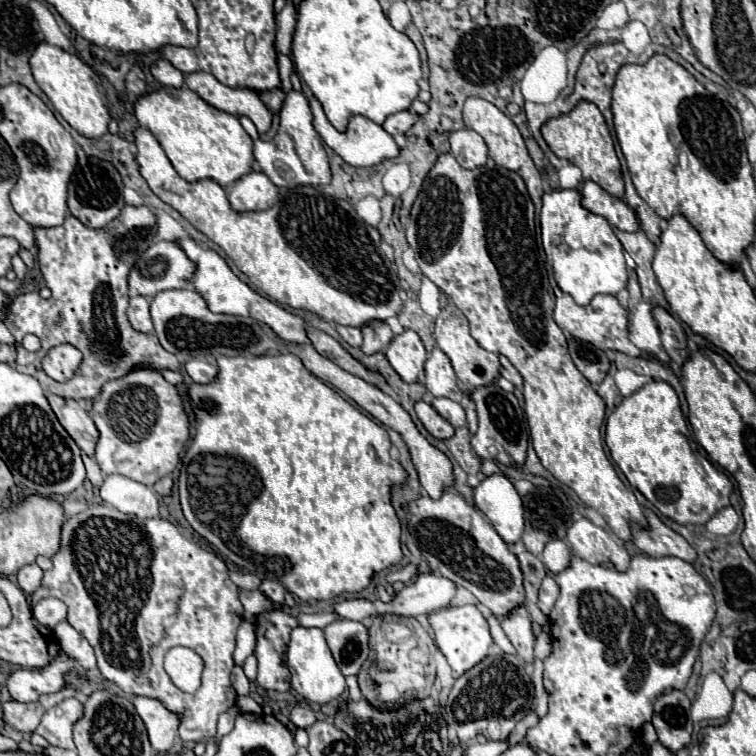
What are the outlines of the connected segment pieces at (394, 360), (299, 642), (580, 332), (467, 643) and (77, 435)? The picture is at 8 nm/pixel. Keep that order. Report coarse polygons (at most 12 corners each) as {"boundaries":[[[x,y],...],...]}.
{"boundaries":[[[417,333],[391,341],[385,357],[405,383],[425,371],[427,351]],[[321,629],[289,641],[291,687],[327,705],[345,689]],[[559,293],[553,319],[603,351],[647,357],[627,337],[627,311],[613,295],[581,307]],[[477,605],[429,613],[433,641],[461,677],[493,637]],[[53,393],[47,401],[59,423],[89,457],[99,431],[75,401]]]}

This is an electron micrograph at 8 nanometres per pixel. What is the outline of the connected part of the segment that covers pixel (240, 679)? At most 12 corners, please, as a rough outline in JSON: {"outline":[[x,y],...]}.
{"outline":[[241,667],[231,671],[231,685],[237,695],[249,693],[249,679]]}

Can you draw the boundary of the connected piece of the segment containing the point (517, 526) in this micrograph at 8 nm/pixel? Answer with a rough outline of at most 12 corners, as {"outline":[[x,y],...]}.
{"outline":[[505,475],[475,489],[475,505],[499,537],[523,535],[523,503]]}

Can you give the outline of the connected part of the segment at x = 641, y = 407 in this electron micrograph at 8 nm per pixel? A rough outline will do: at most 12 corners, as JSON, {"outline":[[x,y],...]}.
{"outline":[[669,383],[607,419],[631,487],[677,525],[705,525],[733,483],[703,457]]}

